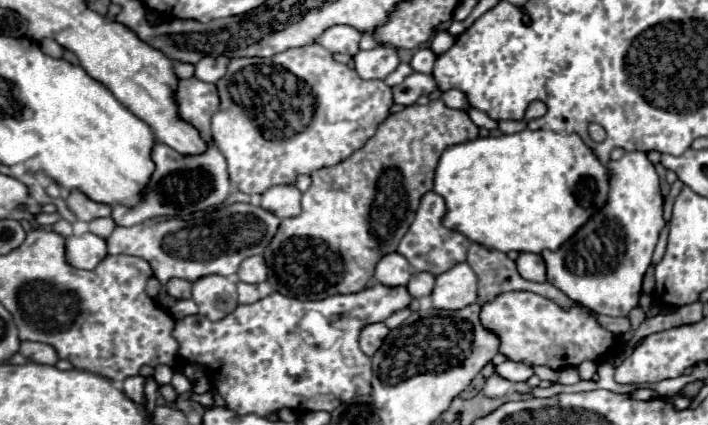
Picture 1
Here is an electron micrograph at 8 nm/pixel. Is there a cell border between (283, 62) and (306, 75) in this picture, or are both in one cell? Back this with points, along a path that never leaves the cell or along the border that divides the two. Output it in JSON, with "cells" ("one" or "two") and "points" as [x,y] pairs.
{"cells":"one","points":[[295,68]]}

